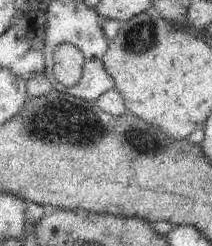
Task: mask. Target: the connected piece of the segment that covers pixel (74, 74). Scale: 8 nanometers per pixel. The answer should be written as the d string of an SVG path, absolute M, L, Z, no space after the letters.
M63 44L55 50L55 64L57 70L61 72L57 78L68 87L76 87L81 84L84 73L83 53L71 44Z

